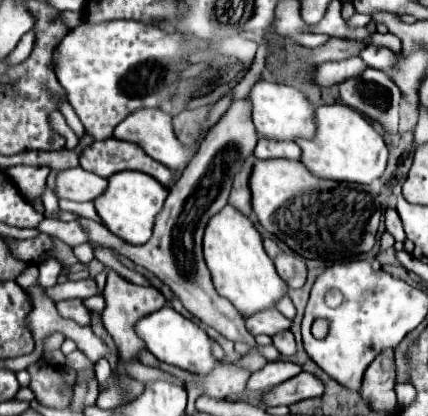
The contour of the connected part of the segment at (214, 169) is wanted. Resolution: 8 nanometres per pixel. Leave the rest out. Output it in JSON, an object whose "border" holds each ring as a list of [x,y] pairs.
{"border":[[[248,97],[238,99],[230,105],[230,109],[224,113],[224,117],[206,133],[198,153],[188,163],[188,167],[182,171],[176,185],[170,189],[164,209],[156,217],[154,235],[144,245],[130,245],[130,243],[122,241],[120,237],[116,237],[114,233],[110,233],[102,223],[78,219],[88,229],[92,243],[112,247],[118,253],[132,259],[136,265],[146,267],[156,277],[160,277],[166,285],[170,285],[170,289],[184,303],[184,307],[194,317],[198,317],[202,323],[214,327],[220,335],[224,335],[226,339],[230,339],[234,343],[240,341],[240,343],[250,345],[248,353],[242,355],[234,363],[236,367],[242,367],[250,373],[262,369],[266,365],[266,357],[258,351],[258,343],[256,343],[254,335],[250,335],[250,331],[246,331],[244,317],[234,309],[234,305],[230,305],[230,301],[226,301],[224,297],[220,297],[214,291],[214,285],[210,281],[210,271],[208,271],[204,257],[202,257],[202,235],[204,235],[204,229],[206,229],[210,217],[214,217],[228,203],[232,179],[242,169],[248,155],[252,155],[256,141],[258,141],[258,133],[252,123],[250,99]]]}

